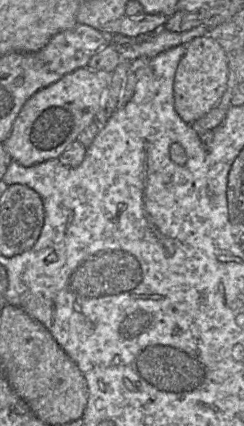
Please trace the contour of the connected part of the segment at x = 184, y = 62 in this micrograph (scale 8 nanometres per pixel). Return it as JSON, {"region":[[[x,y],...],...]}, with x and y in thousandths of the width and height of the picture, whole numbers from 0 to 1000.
{"region":[[[807,87],[762,106],[725,157],[713,197],[713,254],[742,279],[783,293],[840,272],[902,235],[934,188],[934,146],[902,103],[861,87]]]}

